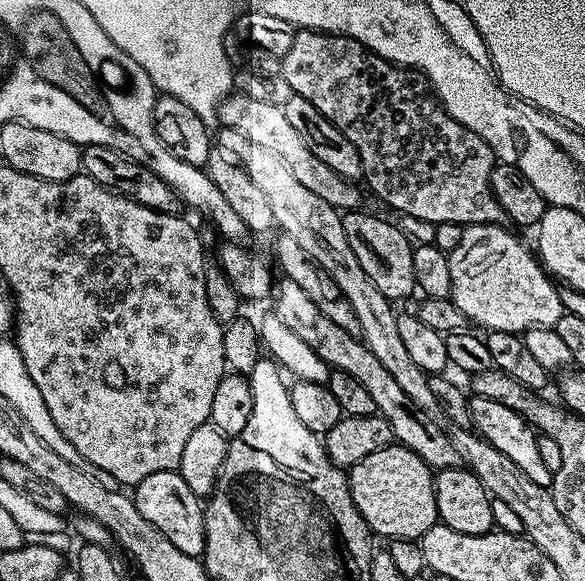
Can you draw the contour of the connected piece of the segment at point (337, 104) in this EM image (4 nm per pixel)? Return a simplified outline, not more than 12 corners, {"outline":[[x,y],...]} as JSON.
{"outline":[[295,33],[278,66],[429,226],[509,223],[491,146],[419,70]]}

